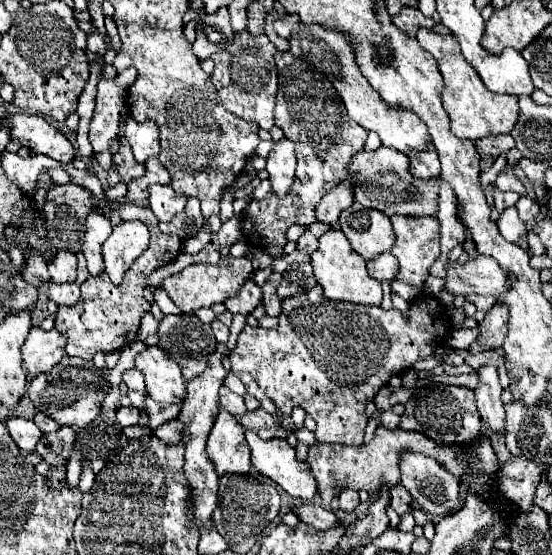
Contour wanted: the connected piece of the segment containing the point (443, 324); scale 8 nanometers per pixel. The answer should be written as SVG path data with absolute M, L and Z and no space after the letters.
M322 287L288 297L282 301L280 325L276 329L262 329L246 325L238 335L236 349L230 353L232 373L248 373L254 377L258 387L276 405L274 419L280 423L284 415L290 415L294 407L302 407L314 421L316 431L320 431L320 443L342 443L342 445L362 445L366 415L364 407L374 395L388 385L390 377L414 367L416 361L434 357L436 341L442 333L442 341L450 333L448 309L434 297L422 293L410 303L408 313L398 309L382 309L378 305L350 305L344 301L330 301L324 297Z

